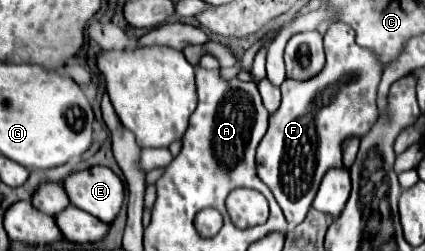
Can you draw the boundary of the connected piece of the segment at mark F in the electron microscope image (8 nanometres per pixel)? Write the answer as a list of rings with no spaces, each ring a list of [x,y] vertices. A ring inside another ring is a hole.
[[[334,23],[324,35],[326,49],[326,67],[308,81],[292,81],[286,79],[282,83],[282,105],[276,113],[270,115],[270,127],[256,149],[256,173],[270,187],[278,205],[284,211],[286,221],[294,227],[304,221],[312,199],[318,191],[318,185],[328,169],[342,167],[342,143],[348,137],[364,137],[378,119],[376,109],[376,89],[382,77],[380,61],[368,53],[368,49],[360,49],[354,41],[352,29],[348,25]]]

